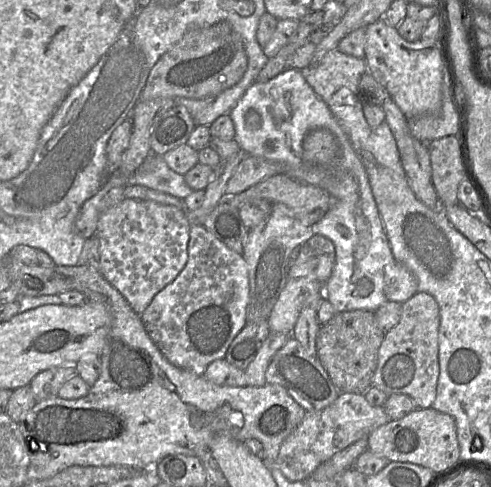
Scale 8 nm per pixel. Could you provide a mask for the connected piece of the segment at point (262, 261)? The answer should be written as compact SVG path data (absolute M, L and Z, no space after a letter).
M274 203L270 215L258 226L248 230L243 257L249 278L249 302L246 323L268 320L284 289L287 278L287 259L295 247L300 247L314 233L311 226L302 224L294 213L282 203Z

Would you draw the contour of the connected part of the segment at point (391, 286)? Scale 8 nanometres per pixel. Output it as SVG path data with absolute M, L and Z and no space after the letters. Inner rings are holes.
M396 260L384 267L384 294L389 301L403 303L417 293L417 280Z

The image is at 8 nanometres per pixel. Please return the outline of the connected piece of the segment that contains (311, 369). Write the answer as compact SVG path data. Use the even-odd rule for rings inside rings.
M290 335L286 343L273 356L266 370L265 379L266 384L280 385L286 388L289 394L305 409L305 411L322 410L331 405L340 394L322 366L318 356L308 354L301 343L292 335Z

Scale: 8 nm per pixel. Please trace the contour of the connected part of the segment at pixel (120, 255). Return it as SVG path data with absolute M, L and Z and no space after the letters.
M125 197L100 216L95 231L99 240L99 272L123 295L138 315L185 267L189 229L185 208L151 200Z

